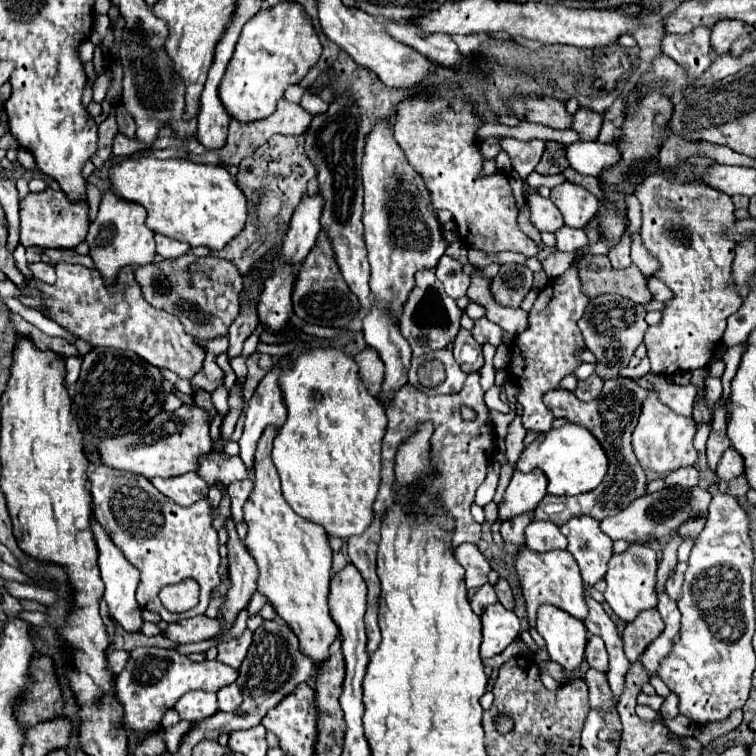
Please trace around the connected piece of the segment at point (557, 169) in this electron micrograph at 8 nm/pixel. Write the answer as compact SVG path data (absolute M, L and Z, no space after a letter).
M548 143L550 147L546 147L546 153L542 155L542 161L538 163L538 167L536 167L536 173L540 173L540 175L558 175L558 173L562 173L562 171L566 171L568 169L568 161L566 161L566 157L562 155L562 147L560 147L560 143Z

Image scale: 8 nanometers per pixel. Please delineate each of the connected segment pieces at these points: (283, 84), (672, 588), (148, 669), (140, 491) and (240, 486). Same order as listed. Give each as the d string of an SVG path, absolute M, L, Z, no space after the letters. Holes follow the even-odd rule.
M278 3L272 9L258 11L242 29L236 51L220 81L220 101L226 113L240 123L252 123L270 117L286 87L300 83L310 67L320 59L322 45L312 21L300 3Z
M678 563L674 575L666 581L666 593L676 601L678 595L680 595L680 589L682 589L682 575L686 571L686 563Z
M138 647L130 653L130 661L124 671L116 677L116 697L124 707L124 727L136 733L154 733L160 729L162 715L174 707L174 703L188 691L218 691L220 687L232 685L238 679L238 671L220 661L194 663L186 655L174 649L160 647Z
M104 465L96 467L90 475L90 493L94 499L94 517L108 531L114 545L126 553L126 559L142 571L142 579L136 591L136 599L142 609L150 609L162 615L164 621L174 623L180 619L204 615L218 577L218 533L212 527L212 503L202 497L192 507L180 507L174 501L160 495L160 491L144 477L132 473L120 473ZM182 579L196 579L200 585L200 599L188 613L170 613L158 599L164 585L178 583Z
M244 479L244 481L232 483L232 485L228 487L228 495L230 495L230 499L232 499L232 519L234 519L236 525L244 521L242 509L244 509L244 503L248 501L252 489L254 489L252 479Z

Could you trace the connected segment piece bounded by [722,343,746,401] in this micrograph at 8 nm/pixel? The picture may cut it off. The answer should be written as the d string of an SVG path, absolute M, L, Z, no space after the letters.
M742 343L742 347L730 347L728 357L722 357L724 363L726 363L726 371L724 371L724 375L722 375L724 401L728 401L728 395L730 395L730 381L734 379L734 375L736 375L736 371L738 371L738 365L740 365L740 359L742 359L744 349L746 349L746 343Z

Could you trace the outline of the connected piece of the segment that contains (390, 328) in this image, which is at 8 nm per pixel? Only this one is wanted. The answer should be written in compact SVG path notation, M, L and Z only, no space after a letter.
M376 305L366 315L362 331L364 331L366 343L372 349L376 349L376 353L386 365L380 397L386 403L390 403L394 397L394 391L406 385L406 373L410 367L410 359L412 359L410 345L400 335L400 327L394 325L394 319L382 315L382 311L378 311Z

